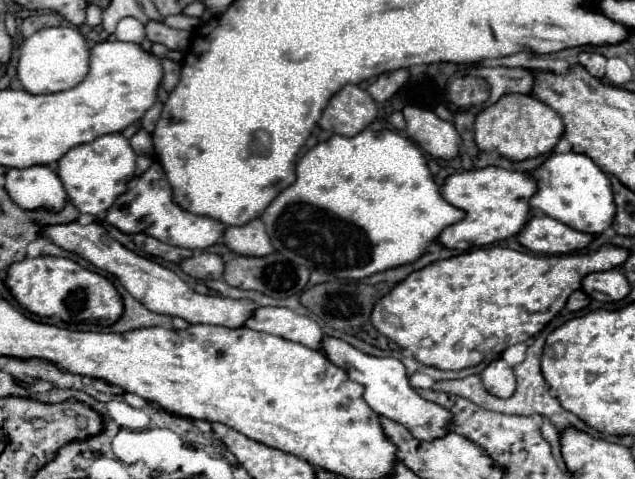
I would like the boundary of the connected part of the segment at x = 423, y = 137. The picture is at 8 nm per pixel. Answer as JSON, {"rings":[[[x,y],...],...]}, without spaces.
{"rings":[[[407,106],[403,116],[407,120],[407,136],[427,154],[441,160],[451,160],[459,154],[461,136],[451,122],[441,120],[431,110],[421,110],[415,106]]]}

